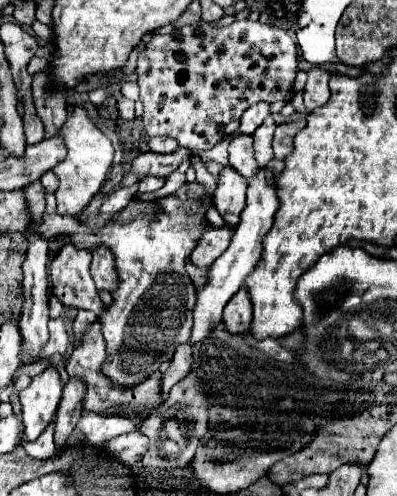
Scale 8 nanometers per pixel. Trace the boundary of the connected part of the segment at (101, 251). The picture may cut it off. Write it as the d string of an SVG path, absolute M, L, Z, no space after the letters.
M105 246L93 248L93 262L91 262L91 274L95 280L97 290L113 292L119 284L119 274L115 266L115 256Z

